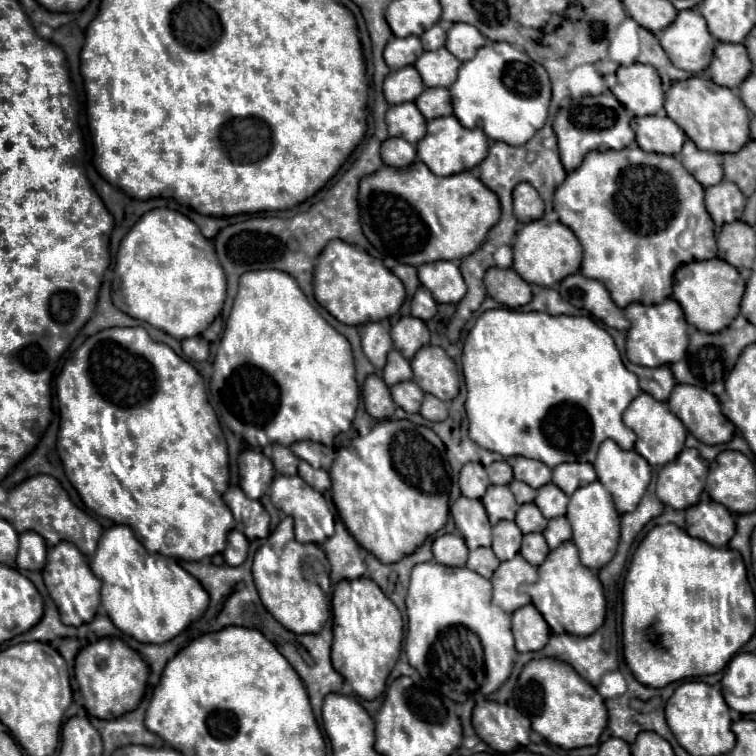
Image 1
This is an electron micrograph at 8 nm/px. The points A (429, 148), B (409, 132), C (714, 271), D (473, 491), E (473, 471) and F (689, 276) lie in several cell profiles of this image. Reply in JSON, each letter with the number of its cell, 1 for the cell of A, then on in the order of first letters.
{"A":1,"B":2,"C":3,"D":4,"E":4,"F":3}

